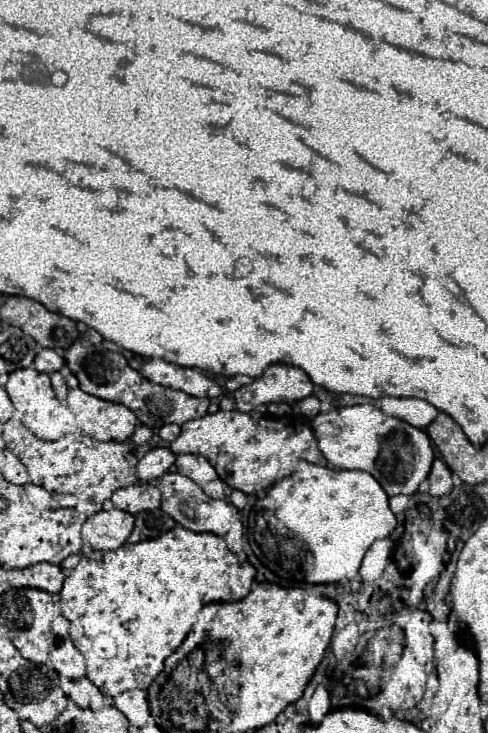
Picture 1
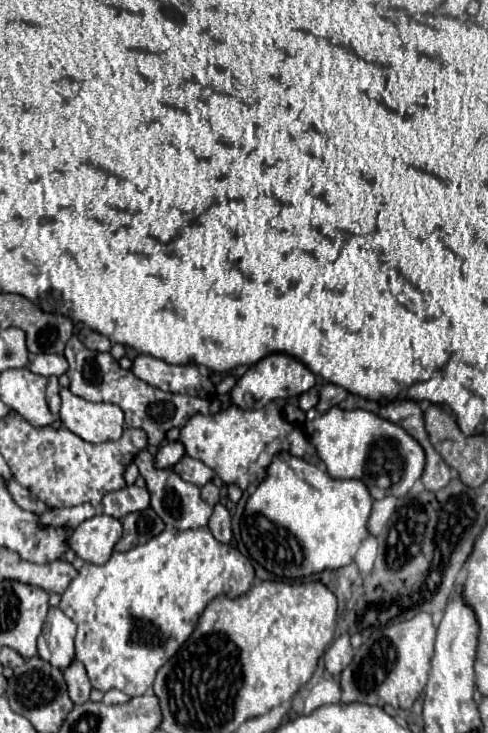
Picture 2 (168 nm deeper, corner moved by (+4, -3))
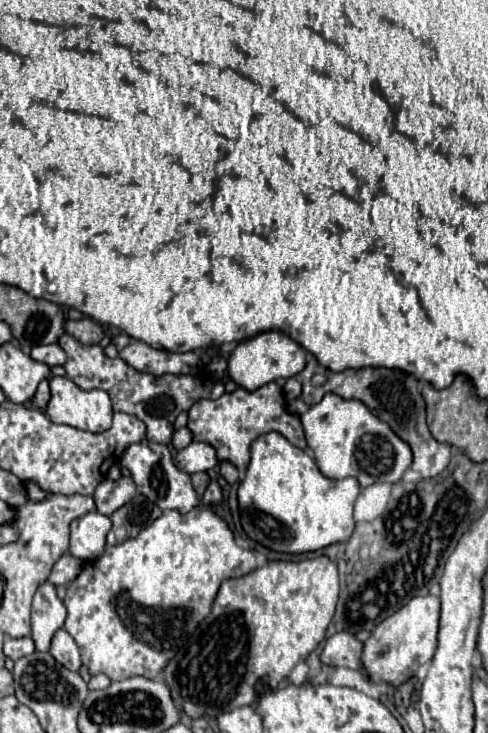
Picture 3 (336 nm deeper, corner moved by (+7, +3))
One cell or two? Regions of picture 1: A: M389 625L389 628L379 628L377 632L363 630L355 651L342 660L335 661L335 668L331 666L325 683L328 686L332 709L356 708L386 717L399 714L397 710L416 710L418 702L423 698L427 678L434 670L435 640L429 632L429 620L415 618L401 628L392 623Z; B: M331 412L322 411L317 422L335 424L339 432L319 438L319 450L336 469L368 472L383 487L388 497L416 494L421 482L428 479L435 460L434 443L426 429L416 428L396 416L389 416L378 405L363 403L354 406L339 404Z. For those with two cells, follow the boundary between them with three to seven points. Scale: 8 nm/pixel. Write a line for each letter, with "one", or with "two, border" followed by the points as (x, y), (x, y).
A: one
B: one

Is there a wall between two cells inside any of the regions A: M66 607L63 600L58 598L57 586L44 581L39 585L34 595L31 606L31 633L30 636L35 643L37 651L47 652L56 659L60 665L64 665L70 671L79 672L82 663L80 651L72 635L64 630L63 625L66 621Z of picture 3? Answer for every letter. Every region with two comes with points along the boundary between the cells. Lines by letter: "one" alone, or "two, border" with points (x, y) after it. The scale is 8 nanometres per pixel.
A: two, border (62, 628), (51, 637), (47, 651)

